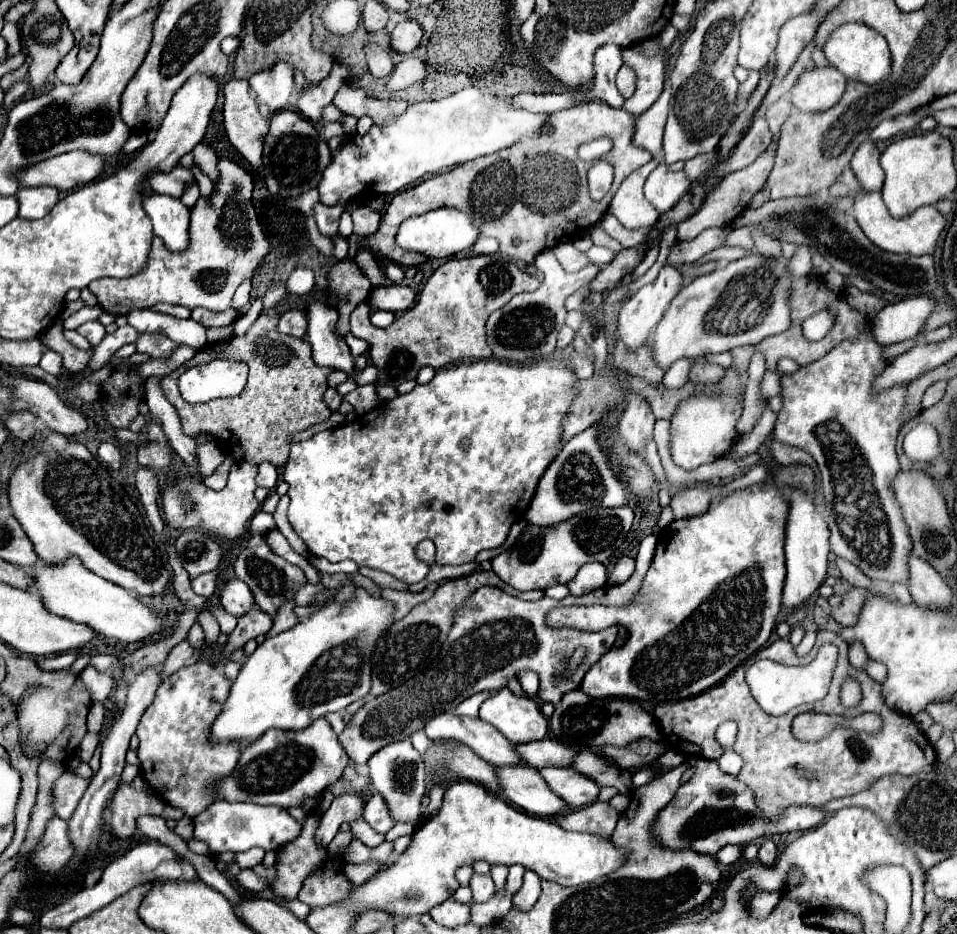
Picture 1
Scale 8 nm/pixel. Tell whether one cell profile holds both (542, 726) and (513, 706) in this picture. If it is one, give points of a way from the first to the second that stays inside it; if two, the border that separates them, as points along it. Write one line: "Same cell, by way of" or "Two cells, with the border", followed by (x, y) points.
Same cell, by way of (533, 718)

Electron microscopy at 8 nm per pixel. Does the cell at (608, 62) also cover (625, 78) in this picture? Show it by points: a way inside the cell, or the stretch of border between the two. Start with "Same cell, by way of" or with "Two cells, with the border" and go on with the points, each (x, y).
Two cells, with the border (623, 64), (622, 67), (620, 67), (620, 70), (617, 72), (617, 75), (615, 76), (615, 84), (618, 88), (618, 91), (626, 99)

